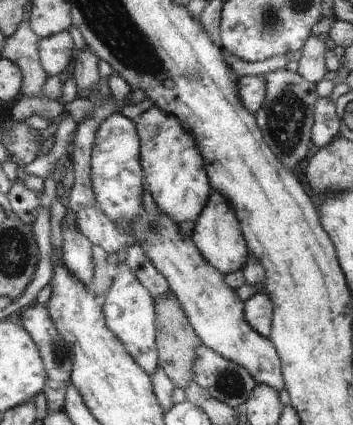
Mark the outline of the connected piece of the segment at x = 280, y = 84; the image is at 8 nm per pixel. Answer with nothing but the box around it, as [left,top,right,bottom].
[253,69,317,167]

